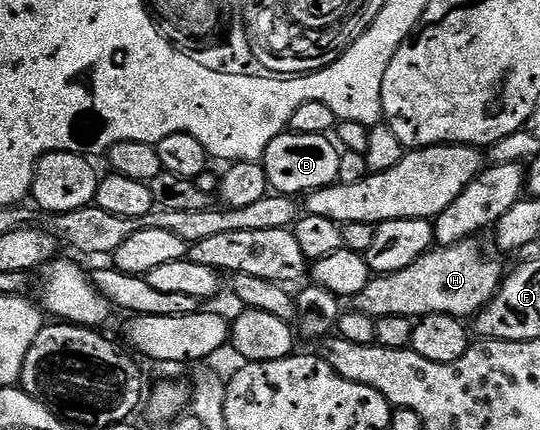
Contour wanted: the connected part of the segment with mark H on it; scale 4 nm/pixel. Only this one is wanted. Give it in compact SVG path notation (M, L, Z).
M467 238L455 246L428 250L401 272L372 277L371 283L353 299L353 306L376 320L394 314L412 320L429 314L452 314L467 320L491 303L504 277L502 264L483 251L479 240Z

